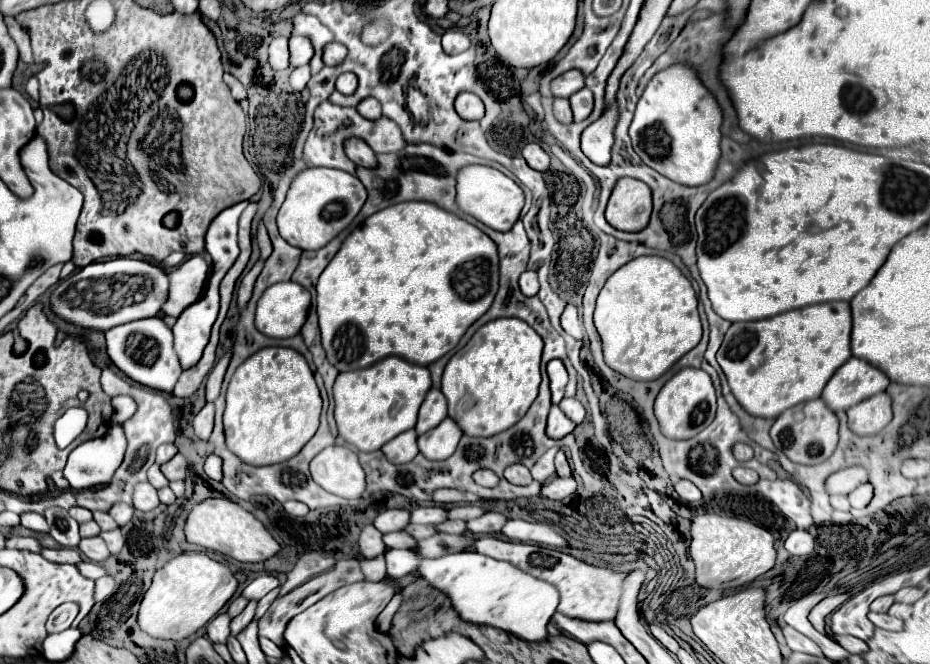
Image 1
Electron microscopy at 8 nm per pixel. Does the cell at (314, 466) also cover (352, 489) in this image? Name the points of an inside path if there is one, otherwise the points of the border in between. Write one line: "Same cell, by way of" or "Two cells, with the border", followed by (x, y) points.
Same cell, by way of (333, 485)

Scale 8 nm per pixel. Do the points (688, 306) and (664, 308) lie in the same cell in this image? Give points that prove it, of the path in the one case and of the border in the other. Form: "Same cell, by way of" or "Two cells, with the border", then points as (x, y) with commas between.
Same cell, by way of (675, 309)

